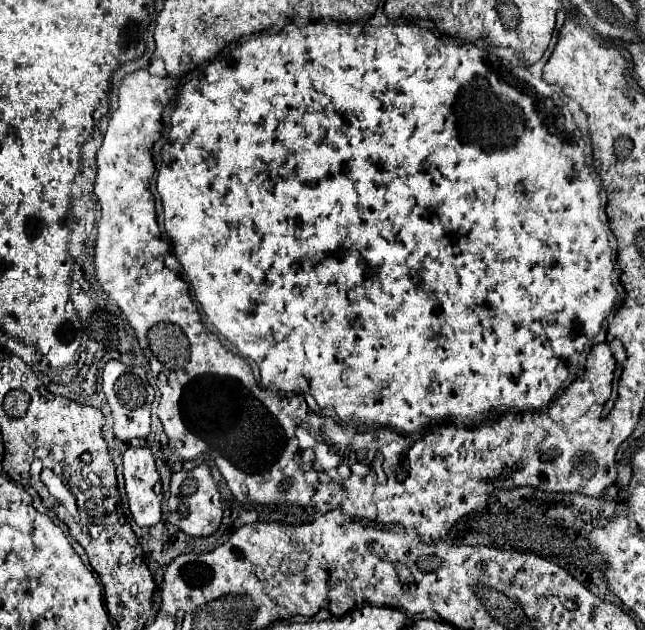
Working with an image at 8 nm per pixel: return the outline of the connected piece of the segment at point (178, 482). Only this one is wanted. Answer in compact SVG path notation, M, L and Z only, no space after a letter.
M203 462L193 470L179 470L171 476L171 496L169 496L169 522L175 524L189 536L211 536L223 518L221 496L215 480L209 472L209 464Z

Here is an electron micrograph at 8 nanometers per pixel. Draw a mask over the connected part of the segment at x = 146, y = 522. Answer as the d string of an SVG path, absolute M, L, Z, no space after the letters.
M129 446L123 454L123 476L129 510L139 526L155 526L161 520L163 496L155 492L159 474L147 446Z

